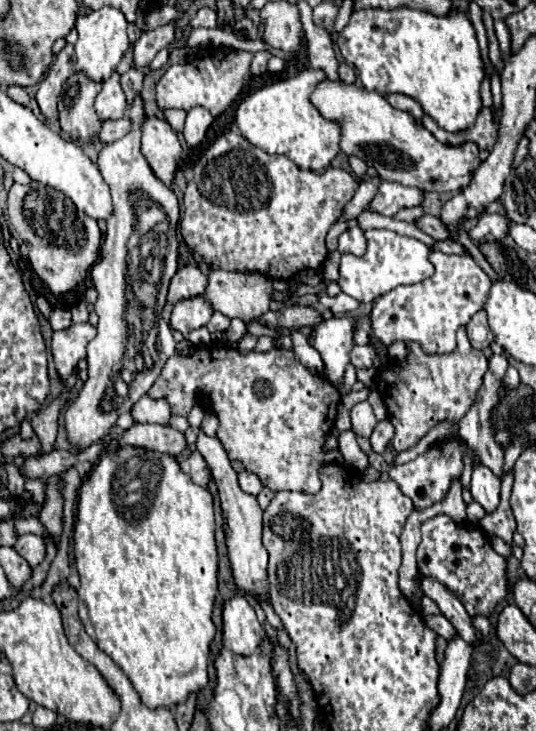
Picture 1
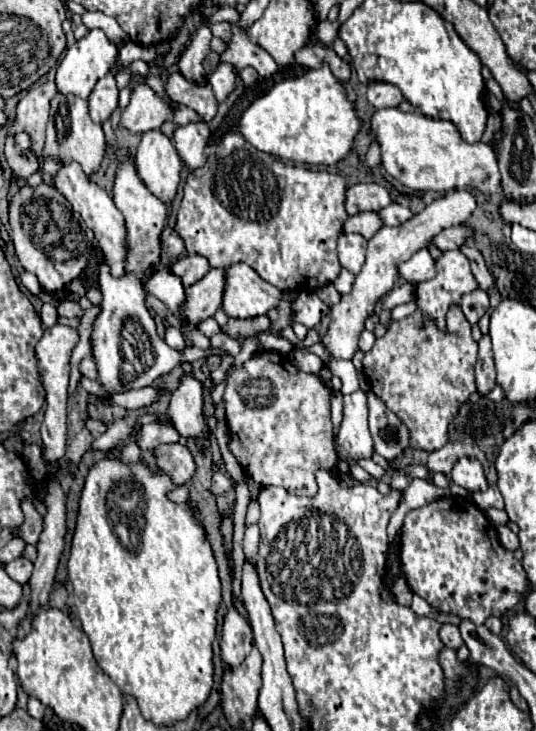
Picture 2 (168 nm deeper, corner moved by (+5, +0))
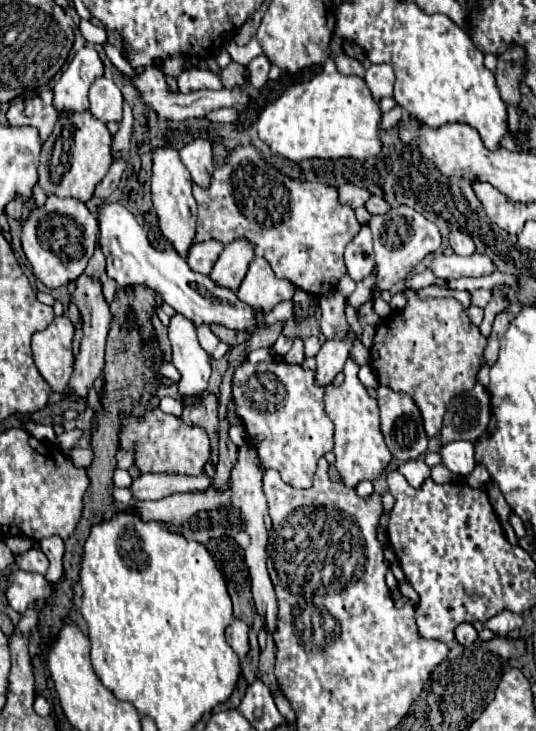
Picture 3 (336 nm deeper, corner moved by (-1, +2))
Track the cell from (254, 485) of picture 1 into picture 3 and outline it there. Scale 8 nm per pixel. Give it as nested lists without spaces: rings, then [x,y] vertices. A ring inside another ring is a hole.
[[[142,474],[132,482],[130,490],[136,500],[160,500],[164,496],[180,494],[180,492],[204,492],[208,484],[214,484],[214,480],[206,474],[200,476]]]

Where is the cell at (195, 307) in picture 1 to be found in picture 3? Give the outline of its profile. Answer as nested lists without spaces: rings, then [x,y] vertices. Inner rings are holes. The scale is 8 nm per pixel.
[[[234,240],[222,250],[210,276],[212,280],[216,280],[216,284],[224,284],[224,288],[232,288],[236,292],[246,276],[252,258],[254,258],[252,244],[248,240]]]

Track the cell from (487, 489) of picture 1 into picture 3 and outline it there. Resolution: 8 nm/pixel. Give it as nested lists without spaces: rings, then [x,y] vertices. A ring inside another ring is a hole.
[[[450,442],[440,448],[440,456],[444,466],[456,476],[472,474],[476,460],[472,452],[472,442]]]

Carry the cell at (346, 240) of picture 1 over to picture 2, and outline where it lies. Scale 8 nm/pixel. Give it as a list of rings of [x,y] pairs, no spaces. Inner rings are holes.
[[[342,234],[338,238],[338,260],[342,268],[358,274],[366,258],[366,238],[360,234]]]

